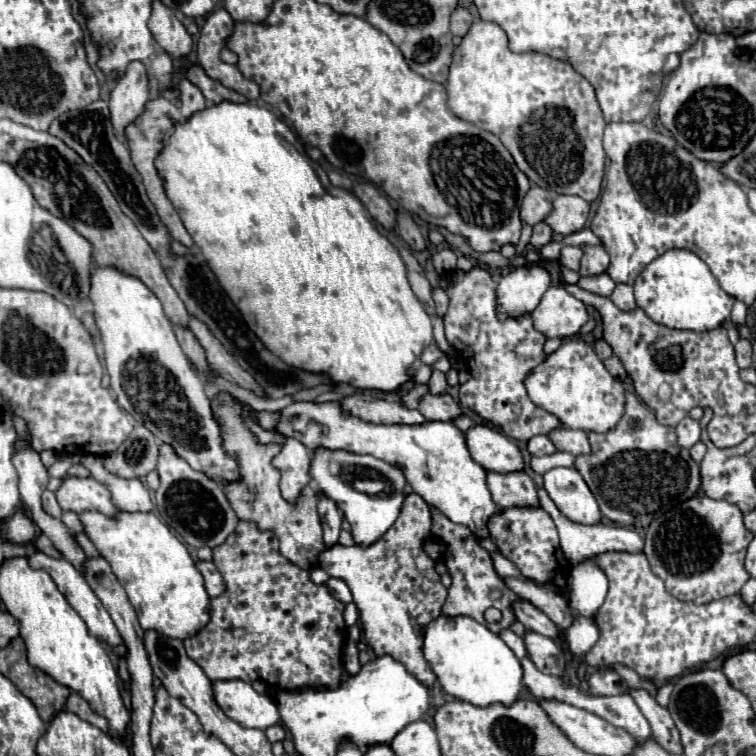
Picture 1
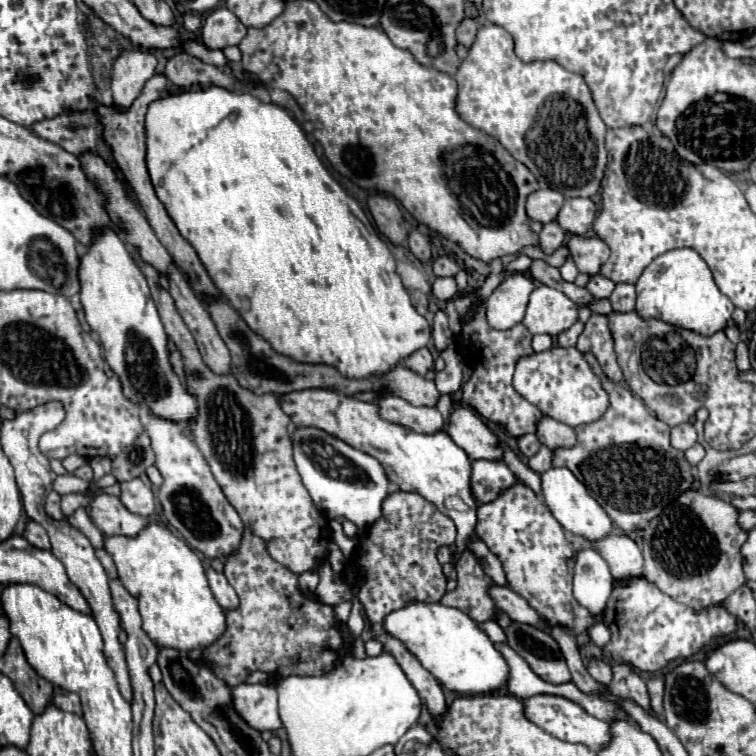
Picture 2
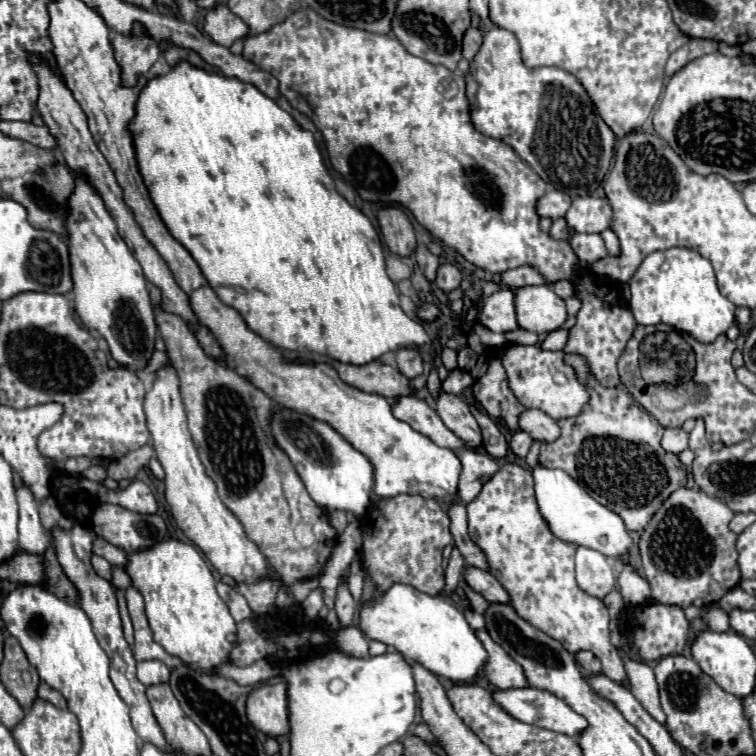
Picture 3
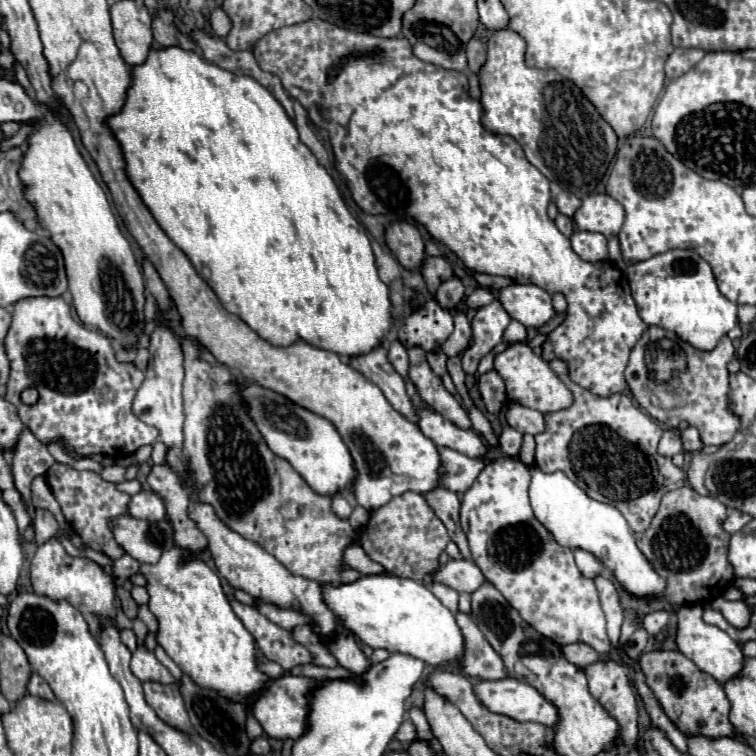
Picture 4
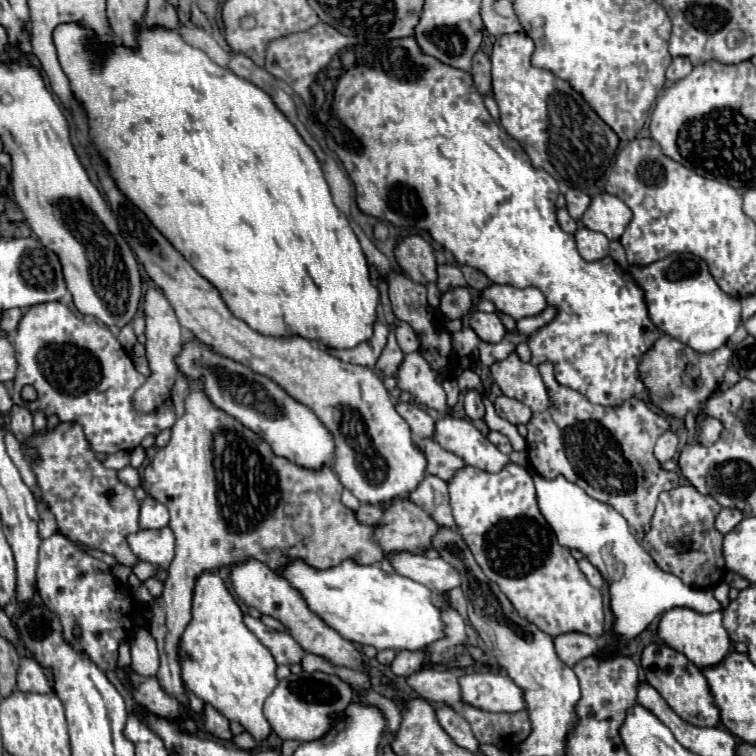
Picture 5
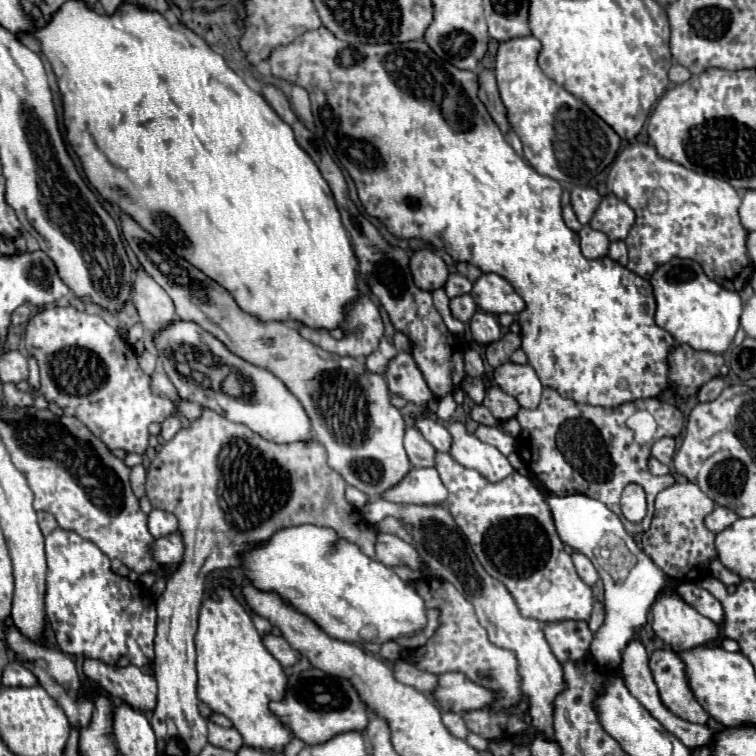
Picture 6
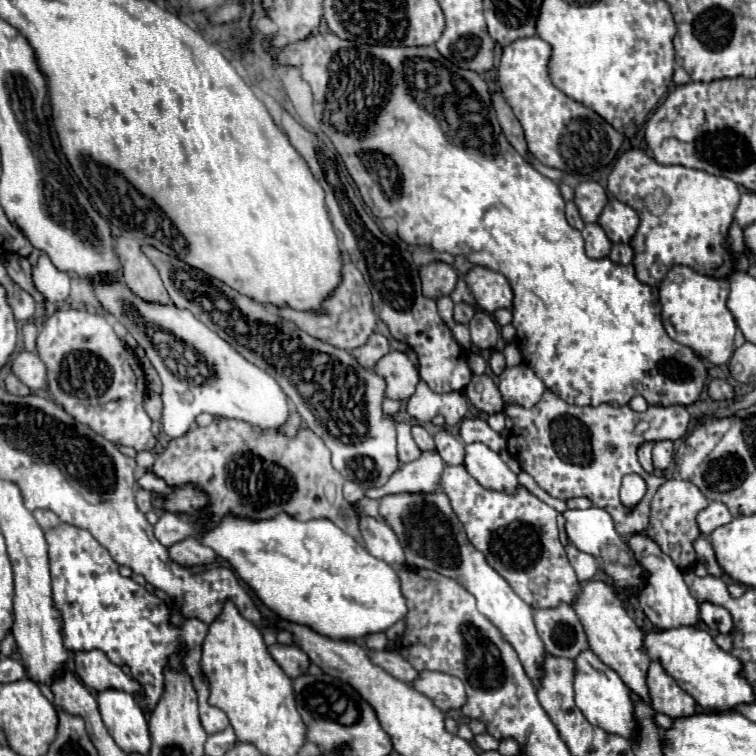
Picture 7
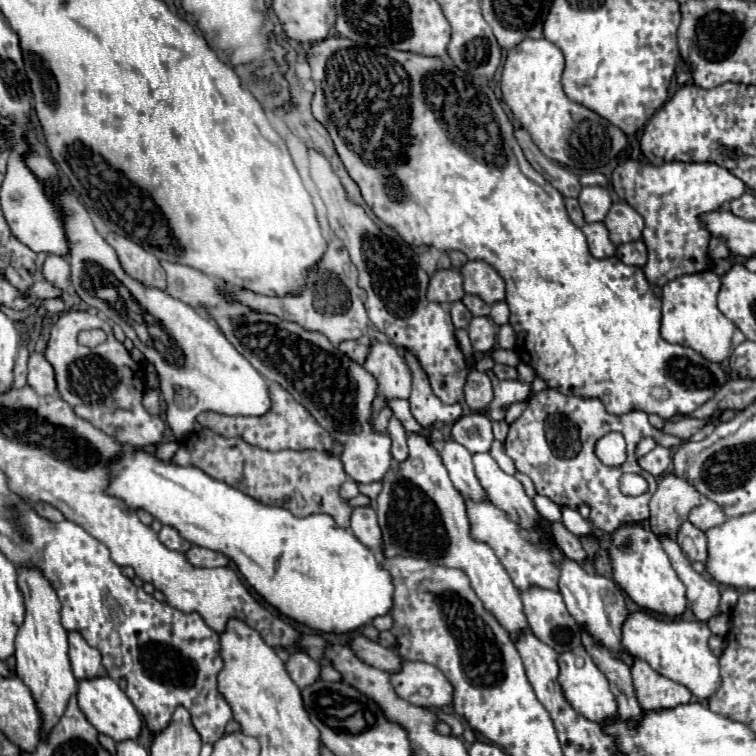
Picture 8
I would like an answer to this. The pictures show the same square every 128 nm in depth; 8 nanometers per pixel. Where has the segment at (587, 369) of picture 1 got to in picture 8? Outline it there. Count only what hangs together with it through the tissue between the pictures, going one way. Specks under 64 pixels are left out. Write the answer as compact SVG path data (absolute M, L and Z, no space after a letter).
M518 364L518 380L504 380L494 386L494 400L488 406L492 420L504 420L504 410L532 394L532 380L536 372L528 364Z

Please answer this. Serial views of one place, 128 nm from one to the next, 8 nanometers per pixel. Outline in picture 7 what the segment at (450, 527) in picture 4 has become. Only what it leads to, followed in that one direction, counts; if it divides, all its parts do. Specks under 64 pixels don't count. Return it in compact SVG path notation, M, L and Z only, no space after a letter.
M436 450L422 452L418 460L404 464L400 470L396 470L384 486L368 488L366 496L382 498L388 494L398 494L398 492L410 492L410 494L428 492L428 494L432 494L440 488L442 470L444 470L444 462Z

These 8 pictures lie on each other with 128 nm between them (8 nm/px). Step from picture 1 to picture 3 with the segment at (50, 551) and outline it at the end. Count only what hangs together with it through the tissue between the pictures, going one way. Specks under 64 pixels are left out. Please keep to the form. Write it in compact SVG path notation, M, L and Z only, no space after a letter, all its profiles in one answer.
M22 484L16 490L16 498L18 498L18 506L20 506L20 522L18 522L20 548L26 552L42 556L50 544L50 538L40 524L38 502L26 484Z

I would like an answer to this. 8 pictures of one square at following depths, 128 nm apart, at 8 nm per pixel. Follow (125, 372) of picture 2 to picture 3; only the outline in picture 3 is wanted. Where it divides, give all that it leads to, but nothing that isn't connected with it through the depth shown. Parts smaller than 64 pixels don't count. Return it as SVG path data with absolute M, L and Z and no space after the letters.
M82 174L76 176L76 192L72 192L72 200L68 200L68 252L72 260L74 306L82 324L86 328L98 330L106 338L110 354L118 364L128 366L132 370L142 370L154 350L154 338L156 338L156 322L154 322L150 296L146 290L146 278L142 274L138 260L132 256L126 242L118 234L116 222L106 210L102 196Z

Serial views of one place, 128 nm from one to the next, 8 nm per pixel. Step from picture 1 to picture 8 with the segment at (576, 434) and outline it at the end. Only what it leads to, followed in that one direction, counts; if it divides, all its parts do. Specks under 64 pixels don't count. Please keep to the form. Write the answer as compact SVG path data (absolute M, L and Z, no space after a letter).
M472 368L470 374L468 374L468 380L466 380L466 386L464 386L466 404L472 410L480 412L480 410L484 410L490 404L492 398L494 398L494 392L492 392L492 382L490 382L488 374L486 372L478 372L478 370Z

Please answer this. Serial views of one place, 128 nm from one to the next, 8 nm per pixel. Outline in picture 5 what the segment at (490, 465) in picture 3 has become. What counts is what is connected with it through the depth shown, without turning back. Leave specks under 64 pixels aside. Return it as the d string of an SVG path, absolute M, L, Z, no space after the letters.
M414 438L414 444L418 450L424 452L426 456L426 472L428 474L434 474L442 480L450 480L452 474L464 466L464 460L460 460L458 456L454 456L452 452L444 450L442 446L436 444L436 440L430 440L430 438Z

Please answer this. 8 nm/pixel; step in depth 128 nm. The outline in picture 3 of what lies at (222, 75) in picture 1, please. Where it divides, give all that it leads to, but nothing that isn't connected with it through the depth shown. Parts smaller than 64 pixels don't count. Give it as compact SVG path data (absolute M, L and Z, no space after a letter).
M226 4L210 8L204 20L204 30L216 44L222 46L230 46L234 40L244 38L248 34L248 26L236 14L232 14Z

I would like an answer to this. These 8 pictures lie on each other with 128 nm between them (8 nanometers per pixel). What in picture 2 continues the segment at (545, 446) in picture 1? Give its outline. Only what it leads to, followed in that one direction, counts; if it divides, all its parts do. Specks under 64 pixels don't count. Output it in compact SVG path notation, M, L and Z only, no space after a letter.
M524 434L524 436L520 436L518 438L518 448L520 448L520 452L524 454L524 456L534 456L536 452L538 452L538 448L540 448L540 442L538 442L538 438L534 436L534 434Z

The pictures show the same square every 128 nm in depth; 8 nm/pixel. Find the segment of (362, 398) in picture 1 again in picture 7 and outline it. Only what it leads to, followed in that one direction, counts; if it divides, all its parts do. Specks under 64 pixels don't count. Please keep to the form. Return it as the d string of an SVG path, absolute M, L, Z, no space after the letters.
M484 444L466 446L466 470L470 476L484 488L496 492L516 492L518 478L516 474L500 460L500 456Z

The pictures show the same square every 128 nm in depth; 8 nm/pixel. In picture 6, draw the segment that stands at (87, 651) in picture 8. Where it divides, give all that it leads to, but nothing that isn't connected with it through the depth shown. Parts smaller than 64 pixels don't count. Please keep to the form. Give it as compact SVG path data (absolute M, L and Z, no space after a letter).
M84 660L84 676L112 698L120 698L140 712L150 712L156 706L156 680L146 676L136 666L118 668L100 660Z

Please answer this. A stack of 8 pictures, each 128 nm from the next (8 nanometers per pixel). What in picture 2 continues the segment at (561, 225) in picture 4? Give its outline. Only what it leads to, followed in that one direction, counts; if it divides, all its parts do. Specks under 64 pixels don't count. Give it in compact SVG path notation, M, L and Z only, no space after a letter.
M548 222L540 232L540 246L544 254L554 254L558 246L562 246L566 240L566 232L556 222Z

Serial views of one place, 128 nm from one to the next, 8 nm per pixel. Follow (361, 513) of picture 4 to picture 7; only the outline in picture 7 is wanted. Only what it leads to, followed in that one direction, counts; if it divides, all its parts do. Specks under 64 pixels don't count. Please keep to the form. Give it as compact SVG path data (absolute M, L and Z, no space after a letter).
M438 490L434 494L396 494L396 496L384 496L380 498L380 516L386 520L386 524L396 532L408 566L428 568L436 570L444 576L450 576L458 580L470 594L478 600L478 610L502 632L504 640L512 644L512 648L518 652L520 662L528 674L528 678L538 686L538 680L542 676L542 660L546 656L544 644L536 632L534 626L534 610L528 606L512 588L510 584L486 562L484 554L476 550L466 532L460 524L458 516L454 514L448 496Z

